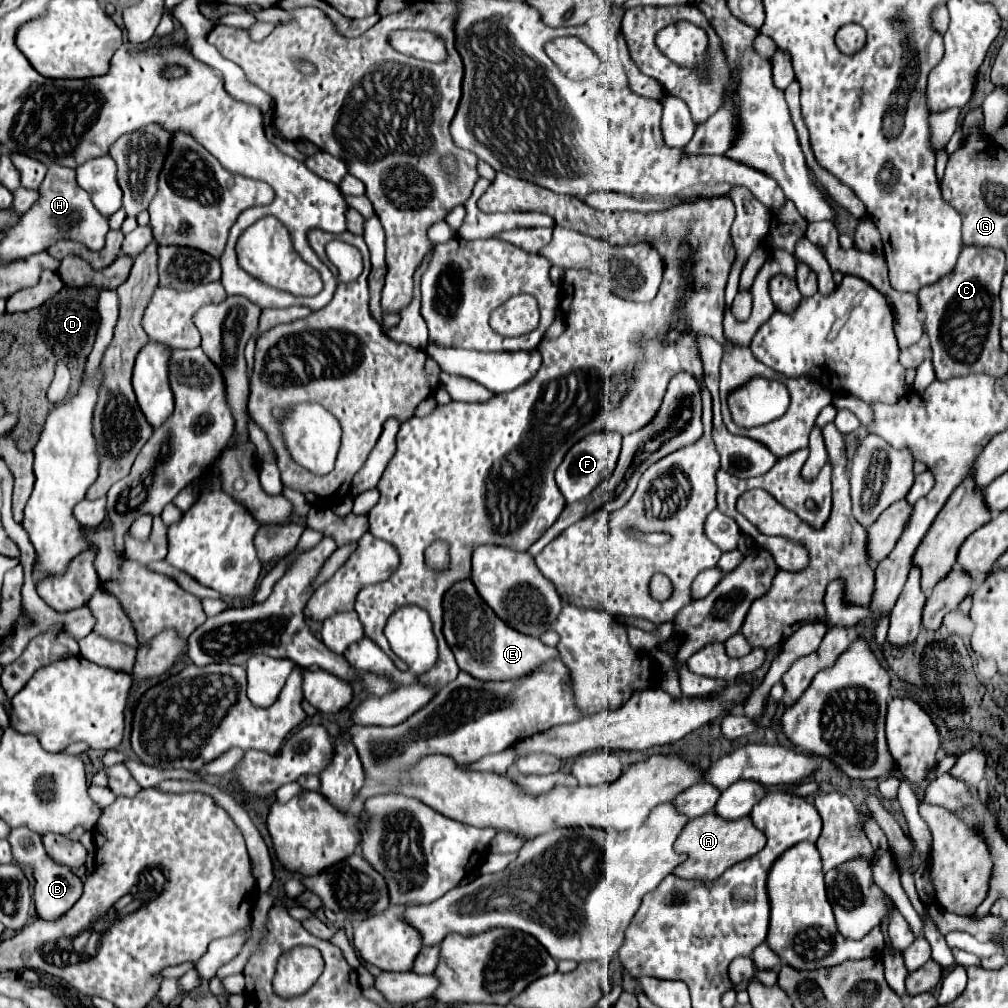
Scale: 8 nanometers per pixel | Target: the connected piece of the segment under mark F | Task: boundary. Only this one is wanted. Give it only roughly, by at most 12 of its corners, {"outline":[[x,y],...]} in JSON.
{"outline":[[591,433],[555,473],[567,505],[617,465],[619,433]]}

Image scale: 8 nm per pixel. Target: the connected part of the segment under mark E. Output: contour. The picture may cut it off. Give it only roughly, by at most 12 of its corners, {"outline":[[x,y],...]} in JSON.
{"outline":[[471,581],[443,599],[461,671],[513,681],[559,651],[507,627]]}

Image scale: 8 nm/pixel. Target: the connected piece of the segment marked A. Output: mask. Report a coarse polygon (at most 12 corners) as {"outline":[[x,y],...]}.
{"outline":[[749,817],[689,821],[675,877],[715,881],[765,847]]}

